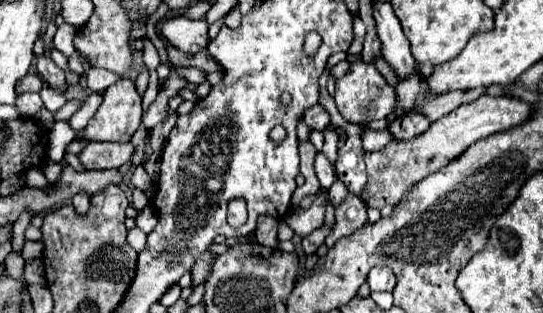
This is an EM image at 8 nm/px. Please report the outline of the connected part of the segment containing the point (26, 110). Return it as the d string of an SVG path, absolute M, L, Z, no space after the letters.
M32 92L20 94L16 100L16 108L22 116L32 118L42 108L42 98L40 98L40 94L32 94Z

